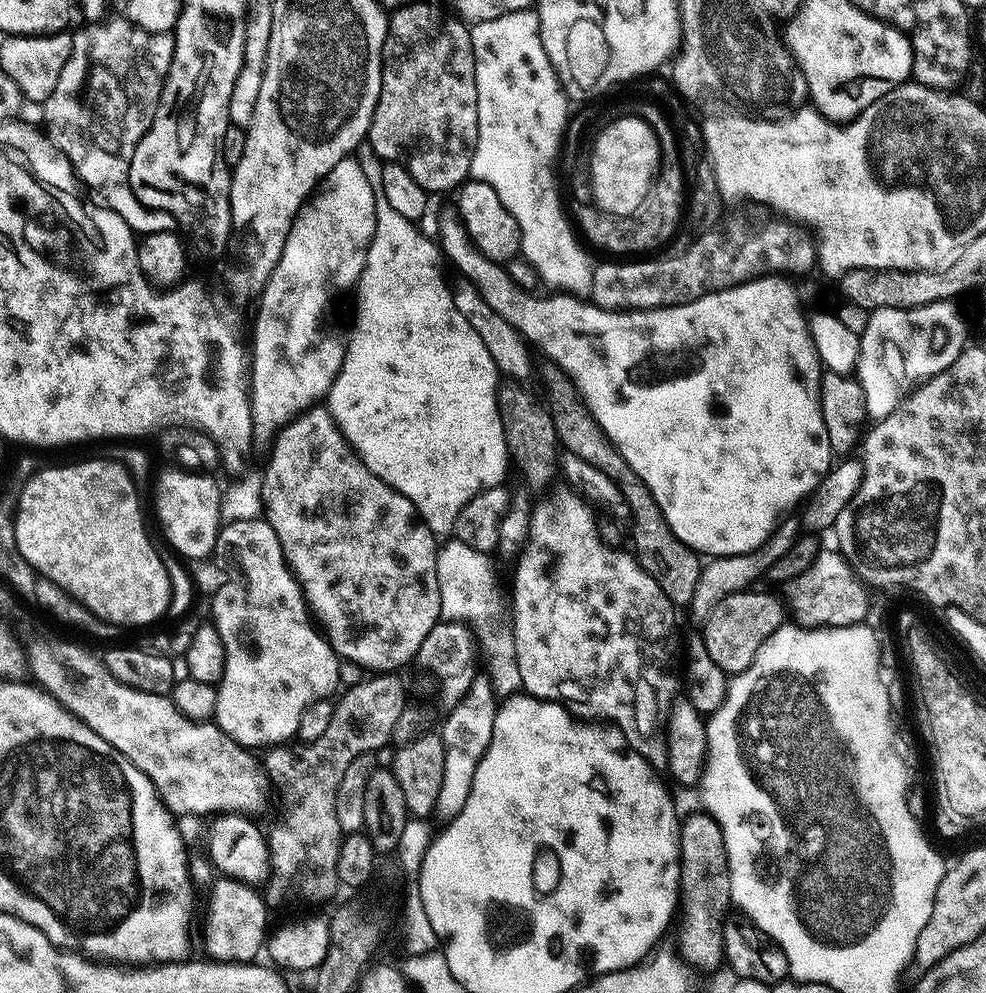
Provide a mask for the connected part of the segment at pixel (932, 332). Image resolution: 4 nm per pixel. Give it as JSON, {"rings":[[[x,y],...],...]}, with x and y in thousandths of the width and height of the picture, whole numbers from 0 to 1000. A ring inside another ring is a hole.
{"rings":[[[952,302],[951,304],[943,304],[939,308],[931,308],[930,310],[886,310],[879,315],[880,323],[876,326],[876,334],[873,333],[871,335],[872,360],[868,363],[866,379],[867,382],[871,383],[874,389],[878,413],[880,414],[880,419],[883,420],[885,424],[898,423],[929,388],[937,386],[937,384],[945,379],[955,377],[955,373],[959,373],[959,369],[963,369],[963,365],[968,365],[968,361],[972,361],[972,356],[978,353],[980,347],[983,345],[982,326],[978,323],[978,318],[974,315],[972,307],[973,305],[971,305],[970,302]]]}

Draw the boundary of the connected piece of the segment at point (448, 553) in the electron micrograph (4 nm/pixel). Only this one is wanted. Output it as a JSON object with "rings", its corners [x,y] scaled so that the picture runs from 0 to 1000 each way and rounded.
{"rings":[[[463,542],[451,543],[442,558],[447,621],[478,630],[487,642],[505,639],[507,619],[513,616],[513,600],[507,597],[507,584],[498,563],[496,557],[486,556]]]}

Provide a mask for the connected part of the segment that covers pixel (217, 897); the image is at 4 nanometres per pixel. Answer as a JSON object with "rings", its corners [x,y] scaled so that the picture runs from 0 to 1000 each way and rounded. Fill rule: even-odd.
{"rings":[[[223,884],[215,894],[215,904],[211,910],[211,933],[207,937],[207,955],[216,968],[225,971],[249,971],[260,963],[270,951],[273,911],[259,893],[240,885]]]}

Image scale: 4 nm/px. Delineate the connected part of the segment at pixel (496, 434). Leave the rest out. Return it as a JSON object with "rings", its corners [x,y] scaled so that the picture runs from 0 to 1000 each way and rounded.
{"rings":[[[373,144],[365,145],[359,154],[361,162],[367,170],[367,175],[375,185],[375,189],[380,193],[380,220],[381,231],[379,240],[375,244],[375,252],[371,256],[369,271],[365,277],[365,282],[359,291],[361,297],[361,327],[357,330],[357,339],[351,342],[349,352],[349,364],[345,370],[345,376],[341,378],[337,391],[331,400],[331,410],[339,421],[339,425],[344,429],[345,436],[353,442],[353,447],[365,458],[365,463],[383,481],[387,481],[400,493],[404,493],[412,502],[416,502],[418,509],[422,511],[422,517],[427,524],[432,526],[432,530],[443,542],[454,542],[461,537],[465,520],[469,512],[486,495],[495,491],[505,490],[512,486],[511,477],[517,471],[517,460],[515,458],[515,446],[509,433],[509,421],[507,420],[507,410],[505,409],[505,374],[501,361],[497,359],[497,353],[493,352],[493,347],[485,338],[481,329],[465,314],[460,306],[460,290],[454,287],[454,282],[450,279],[450,274],[446,271],[446,261],[448,255],[446,247],[441,241],[438,242],[430,234],[425,234],[423,227],[417,222],[408,220],[408,216],[401,215],[396,208],[396,203],[387,195],[387,171],[388,162],[379,155],[379,151]]]}

